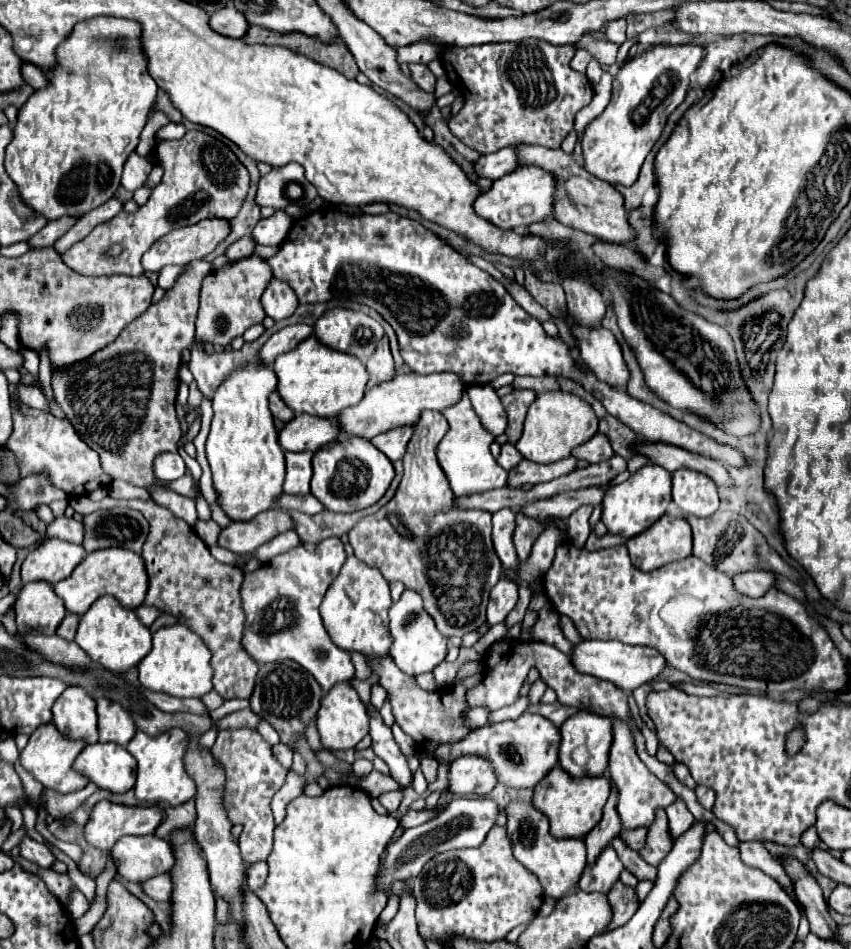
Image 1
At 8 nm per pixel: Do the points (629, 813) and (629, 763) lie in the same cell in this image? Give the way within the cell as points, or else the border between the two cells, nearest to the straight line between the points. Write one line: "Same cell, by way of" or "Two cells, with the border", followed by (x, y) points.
Same cell, by way of (631, 788)

